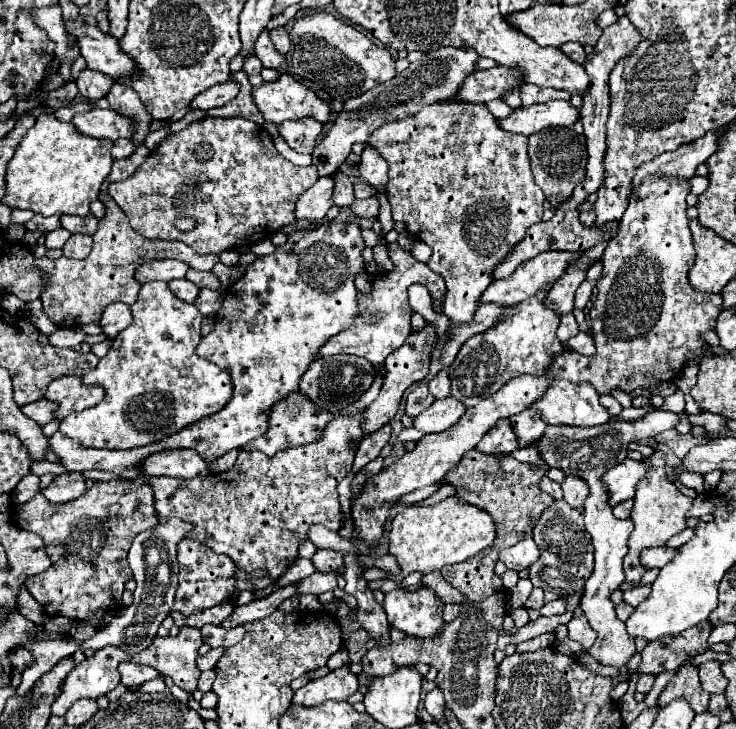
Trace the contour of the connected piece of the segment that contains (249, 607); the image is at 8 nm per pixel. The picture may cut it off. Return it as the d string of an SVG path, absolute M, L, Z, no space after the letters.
M289 585L289 587L277 589L275 593L271 593L271 595L265 597L265 599L255 599L255 601L247 603L247 605L235 607L235 611L233 611L227 619L221 621L221 627L223 627L223 629L233 629L233 627L237 627L237 625L243 625L243 623L249 623L249 621L259 621L259 619L263 619L263 617L269 617L269 615L277 609L277 605L279 605L281 601L289 599L289 597L295 595L295 593L297 593L297 587Z

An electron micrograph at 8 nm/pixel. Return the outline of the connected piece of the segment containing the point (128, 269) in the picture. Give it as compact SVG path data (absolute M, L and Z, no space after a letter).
M99 193L99 201L105 205L105 217L99 221L97 233L93 235L93 251L87 259L75 261L75 259L49 259L41 257L37 259L37 269L47 275L45 291L41 293L43 311L51 317L51 321L57 327L81 327L87 323L99 323L101 311L113 303L121 301L127 305L133 305L139 295L139 283L133 279L137 267L151 259L179 259L189 261L189 267L197 271L211 271L215 263L219 263L219 255L197 255L191 247L183 247L183 243L163 243L163 241L149 241L133 227L129 227L129 219L125 219L125 213L107 193Z

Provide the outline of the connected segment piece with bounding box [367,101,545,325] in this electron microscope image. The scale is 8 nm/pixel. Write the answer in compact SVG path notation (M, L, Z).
M435 103L423 107L417 115L385 123L373 131L367 141L389 163L387 197L391 203L393 219L405 223L407 231L433 249L429 267L443 275L447 283L447 297L443 313L453 325L473 319L473 311L479 305L477 299L493 281L495 267L523 241L527 229L541 221L543 215L543 191L535 185L529 155L527 137L501 131L497 119L485 105L471 103Z

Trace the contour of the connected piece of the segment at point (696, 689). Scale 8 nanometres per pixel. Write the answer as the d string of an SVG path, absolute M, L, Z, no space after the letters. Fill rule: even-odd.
M685 665L675 673L675 677L669 681L669 685L659 695L659 707L665 707L667 703L671 703L677 697L687 699L695 713L701 713L707 709L709 695L701 687L697 665Z

